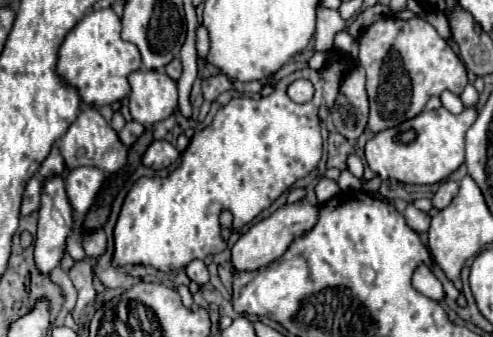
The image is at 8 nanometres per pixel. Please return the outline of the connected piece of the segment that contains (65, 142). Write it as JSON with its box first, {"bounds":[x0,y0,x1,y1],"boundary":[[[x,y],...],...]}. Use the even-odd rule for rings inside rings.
{"bounds":[58,107,128,173],"boundary":[[[86,107],[76,121],[68,127],[66,135],[58,141],[58,149],[64,157],[64,165],[68,169],[76,169],[76,167],[98,167],[104,173],[116,173],[126,165],[126,153],[128,149],[124,147],[124,143],[118,139],[116,133],[116,169],[114,169],[114,129],[104,121],[104,117],[94,109],[94,107]]]}

